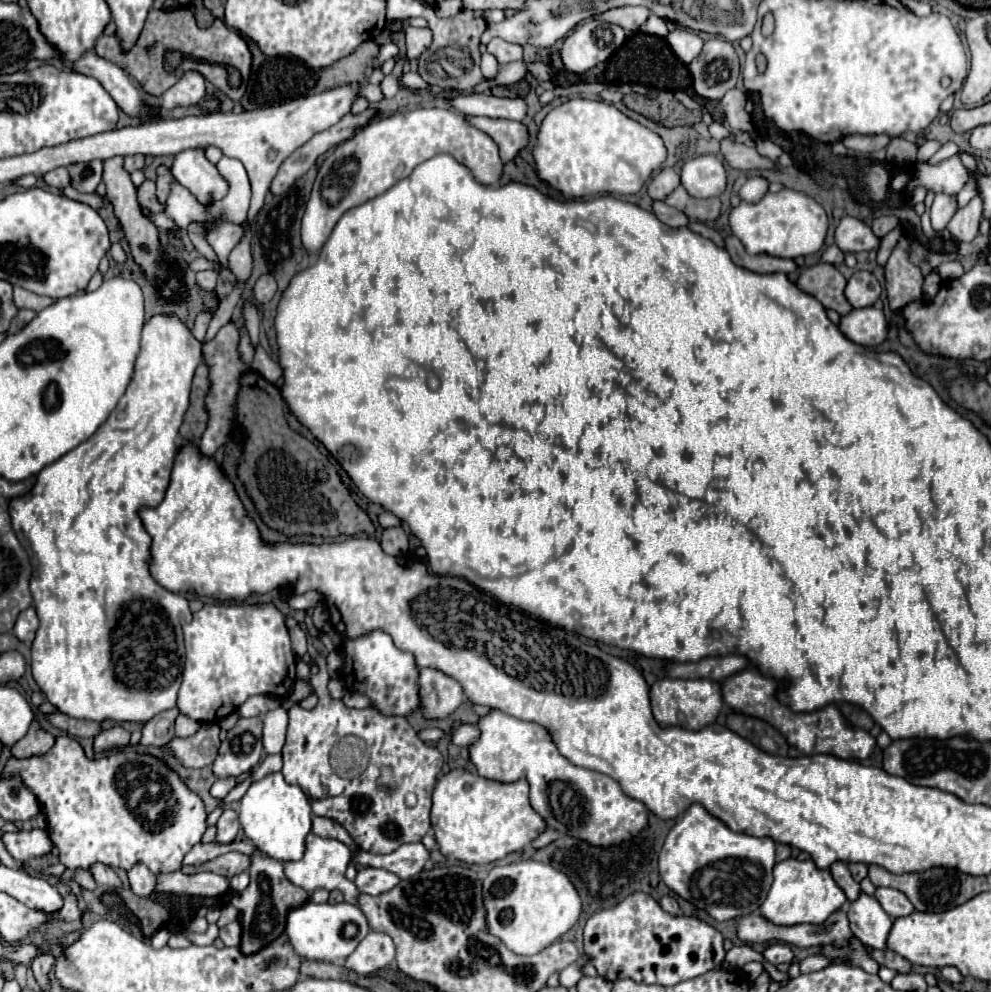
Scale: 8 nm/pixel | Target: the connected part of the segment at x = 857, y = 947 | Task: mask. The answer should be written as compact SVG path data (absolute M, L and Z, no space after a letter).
M853 938L847 948L825 948L825 954L829 958L849 958L851 960L849 964L861 966L865 972L871 972L871 974L879 972L879 964L867 956L865 946L857 938Z

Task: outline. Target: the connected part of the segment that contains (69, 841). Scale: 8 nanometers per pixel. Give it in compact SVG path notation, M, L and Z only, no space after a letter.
M61 734L55 738L53 748L41 756L9 756L1 778L11 776L19 776L21 782L35 794L41 812L47 818L47 834L59 850L59 860L71 872L79 868L89 870L97 862L121 870L131 870L141 862L149 866L153 874L175 872L181 870L181 860L207 830L207 812L203 800L185 786L185 782L179 778L179 772L171 770L165 762L149 754L137 754L133 750L121 748L91 760L85 756L77 740Z

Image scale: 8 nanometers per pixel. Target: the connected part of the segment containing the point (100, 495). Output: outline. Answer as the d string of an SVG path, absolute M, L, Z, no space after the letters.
M155 314L151 316L141 332L141 352L135 364L135 376L125 392L125 396L119 400L115 412L105 420L105 424L99 426L99 430L85 440L83 444L79 444L77 448L73 448L71 452L67 452L65 456L61 456L59 460L55 460L53 464L45 466L39 476L37 476L37 484L33 486L33 490L25 496L13 498L9 502L9 516L11 516L11 526L21 542L21 546L27 550L29 558L31 558L31 566L33 566L33 574L31 574L31 594L33 594L33 604L39 616L39 630L35 634L33 640L33 648L31 648L31 668L33 668L33 678L39 684L41 692L45 694L45 698L59 708L59 712L71 716L71 718L81 718L81 720L115 720L115 722L149 722L153 716L157 716L163 710L169 710L177 704L177 692L181 686L181 668L185 664L185 648L183 648L183 632L181 632L181 618L185 616L191 618L191 610L189 610L189 602L185 596L181 594L173 594L167 592L163 586L159 586L151 574L149 574L149 546L151 546L151 536L147 536L137 512L141 506L157 506L167 490L169 484L169 476L171 476L171 468L173 468L173 460L175 460L175 452L177 452L177 436L179 436L179 426L183 422L183 414L189 406L189 390L191 390L191 380L195 374L195 368L201 364L201 342L195 340L195 336L191 334L191 330L175 316L175 314Z

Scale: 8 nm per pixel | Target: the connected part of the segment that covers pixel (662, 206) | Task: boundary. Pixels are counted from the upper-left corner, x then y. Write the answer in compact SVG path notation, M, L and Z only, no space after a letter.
M653 202L653 214L667 226L671 228L681 228L681 226L687 226L689 224L689 218L677 210L677 208L671 208L667 206L665 202Z

